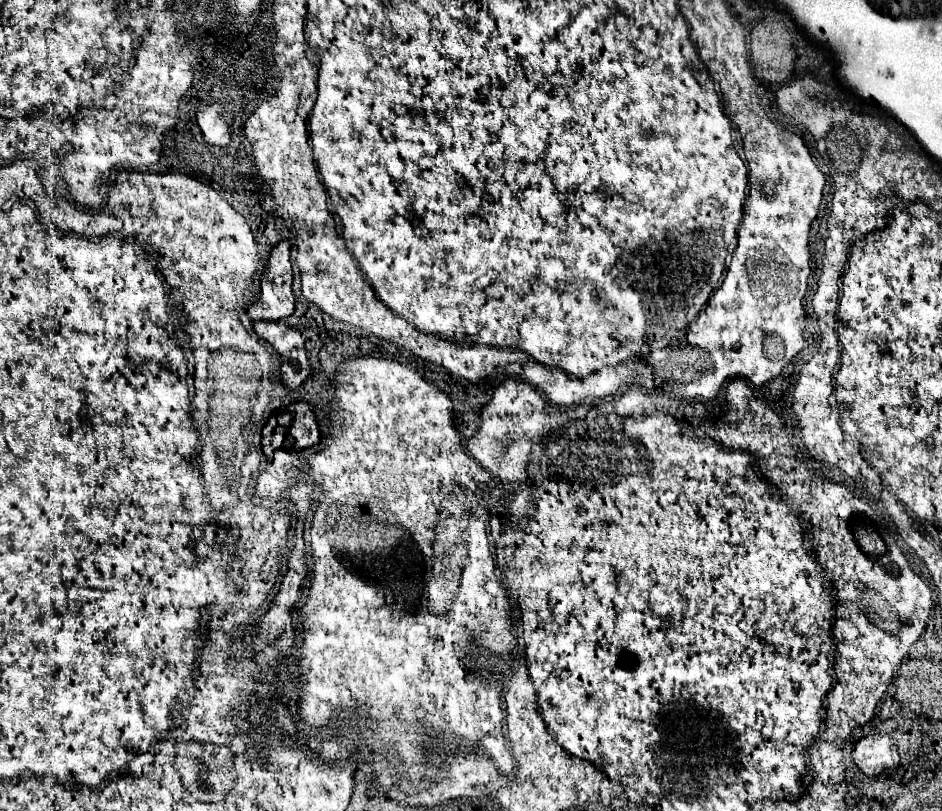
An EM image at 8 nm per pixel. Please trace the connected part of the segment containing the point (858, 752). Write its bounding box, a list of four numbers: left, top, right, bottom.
[852,734,900,776]

